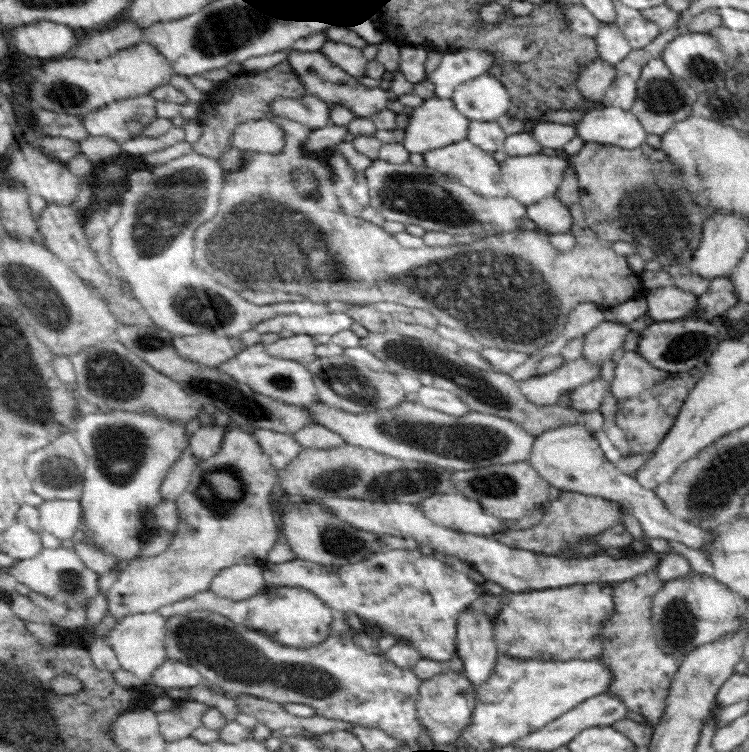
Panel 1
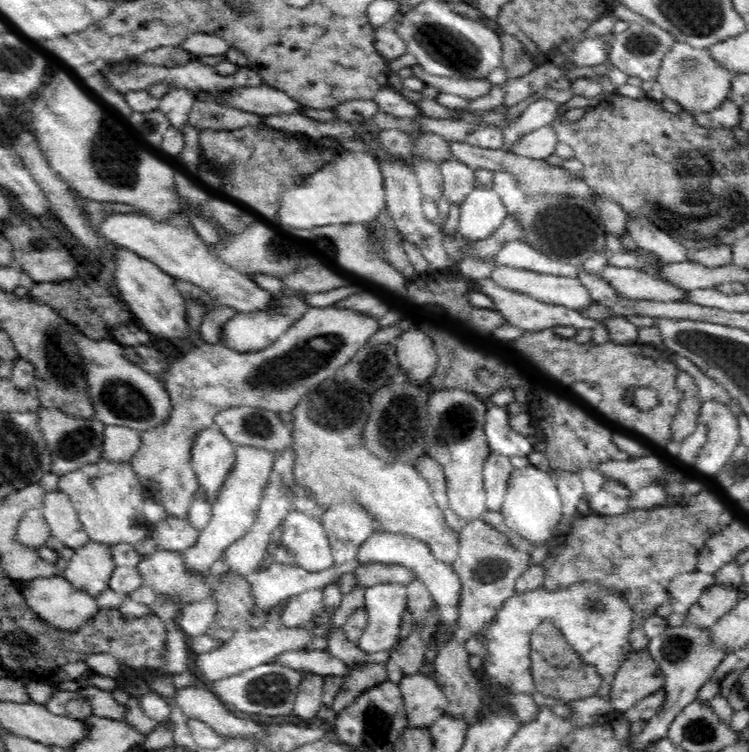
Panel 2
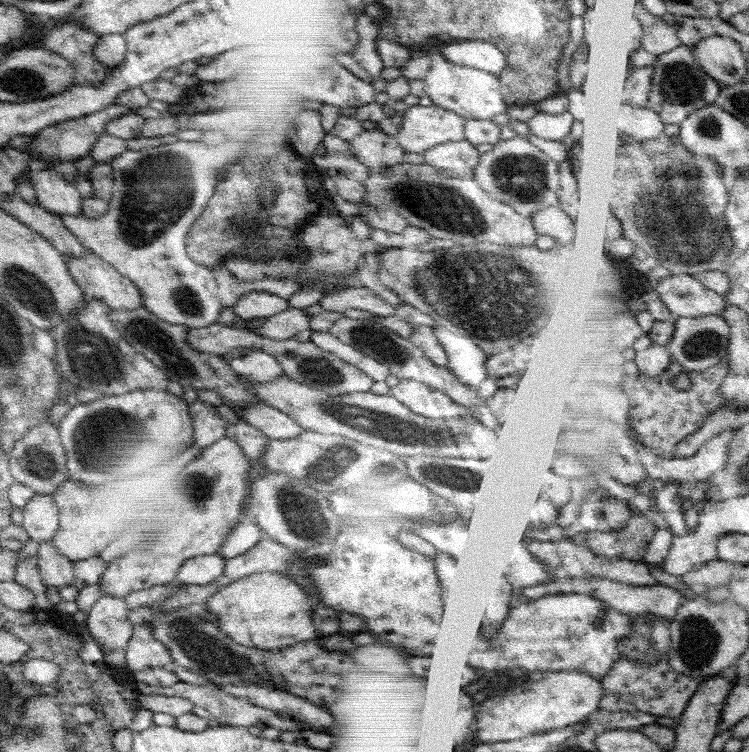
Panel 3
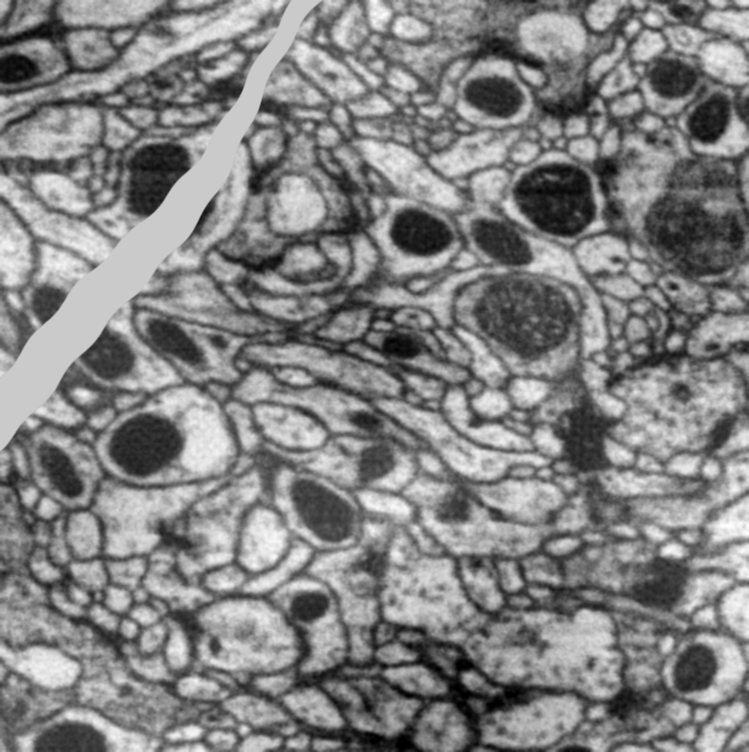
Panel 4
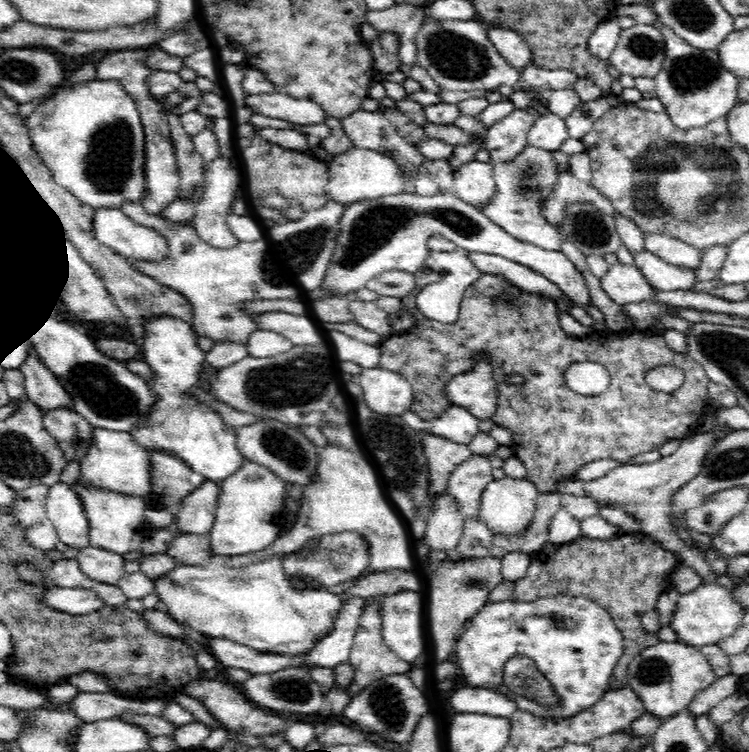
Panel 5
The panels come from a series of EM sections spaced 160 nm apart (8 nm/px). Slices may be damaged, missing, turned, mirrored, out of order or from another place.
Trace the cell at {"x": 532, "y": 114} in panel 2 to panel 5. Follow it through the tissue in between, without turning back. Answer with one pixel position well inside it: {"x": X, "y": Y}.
{"x": 506, "y": 139}

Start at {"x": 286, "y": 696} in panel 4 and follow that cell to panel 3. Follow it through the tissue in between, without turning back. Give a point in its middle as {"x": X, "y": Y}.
{"x": 284, "y": 702}

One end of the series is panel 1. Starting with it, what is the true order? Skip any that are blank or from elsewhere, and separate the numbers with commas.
1, 3, 4, 5, 2

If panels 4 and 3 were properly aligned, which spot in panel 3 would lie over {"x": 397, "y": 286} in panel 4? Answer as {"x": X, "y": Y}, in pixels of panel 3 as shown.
{"x": 353, "y": 264}

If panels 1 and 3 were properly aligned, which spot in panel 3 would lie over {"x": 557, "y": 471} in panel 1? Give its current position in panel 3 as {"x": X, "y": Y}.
{"x": 581, "y": 476}

